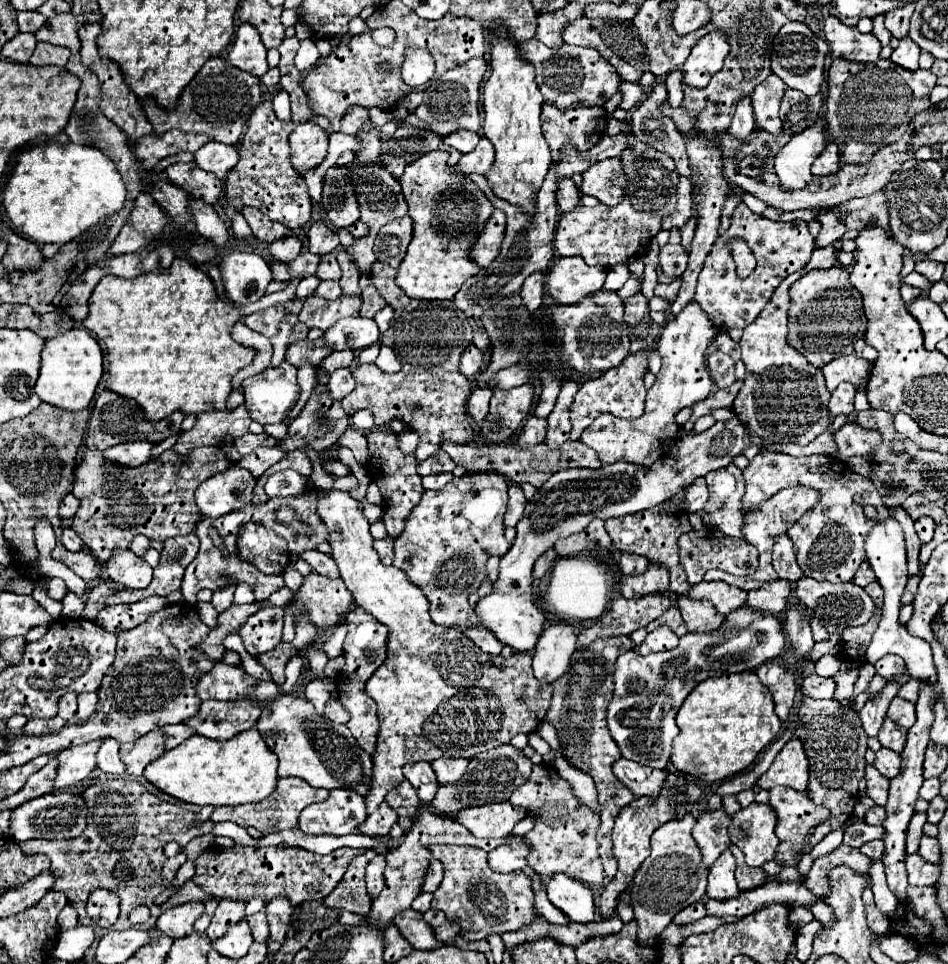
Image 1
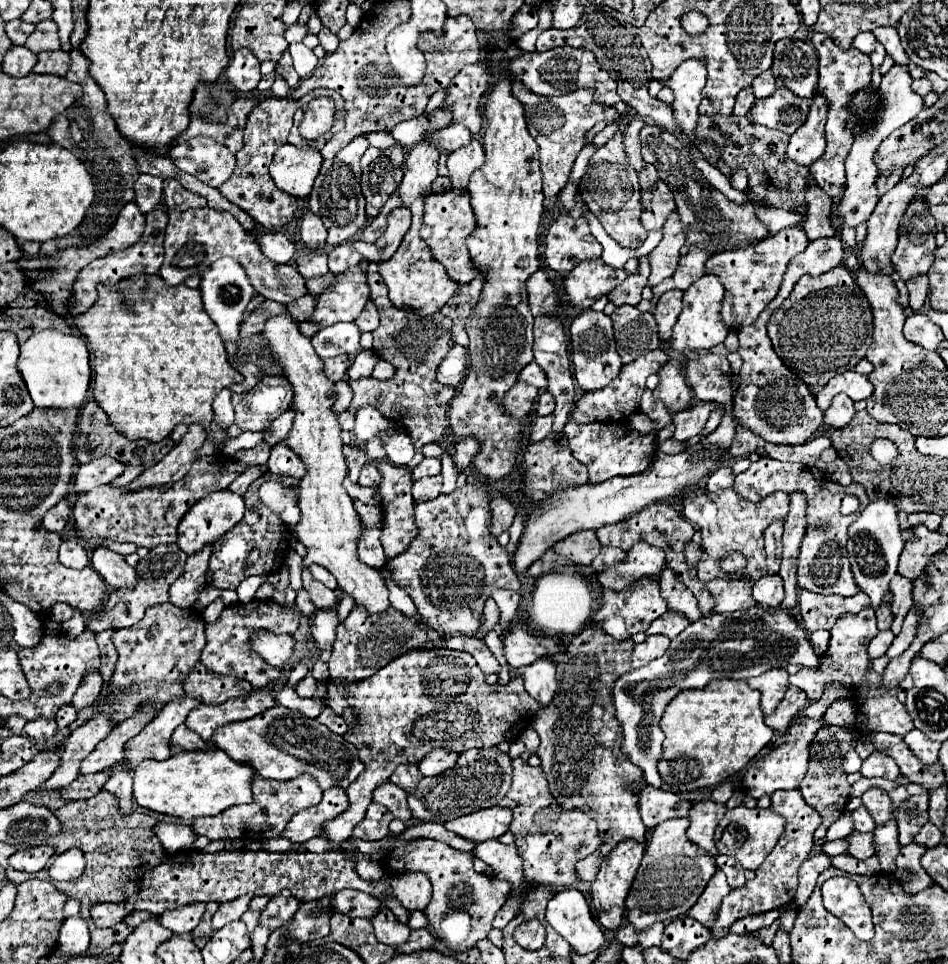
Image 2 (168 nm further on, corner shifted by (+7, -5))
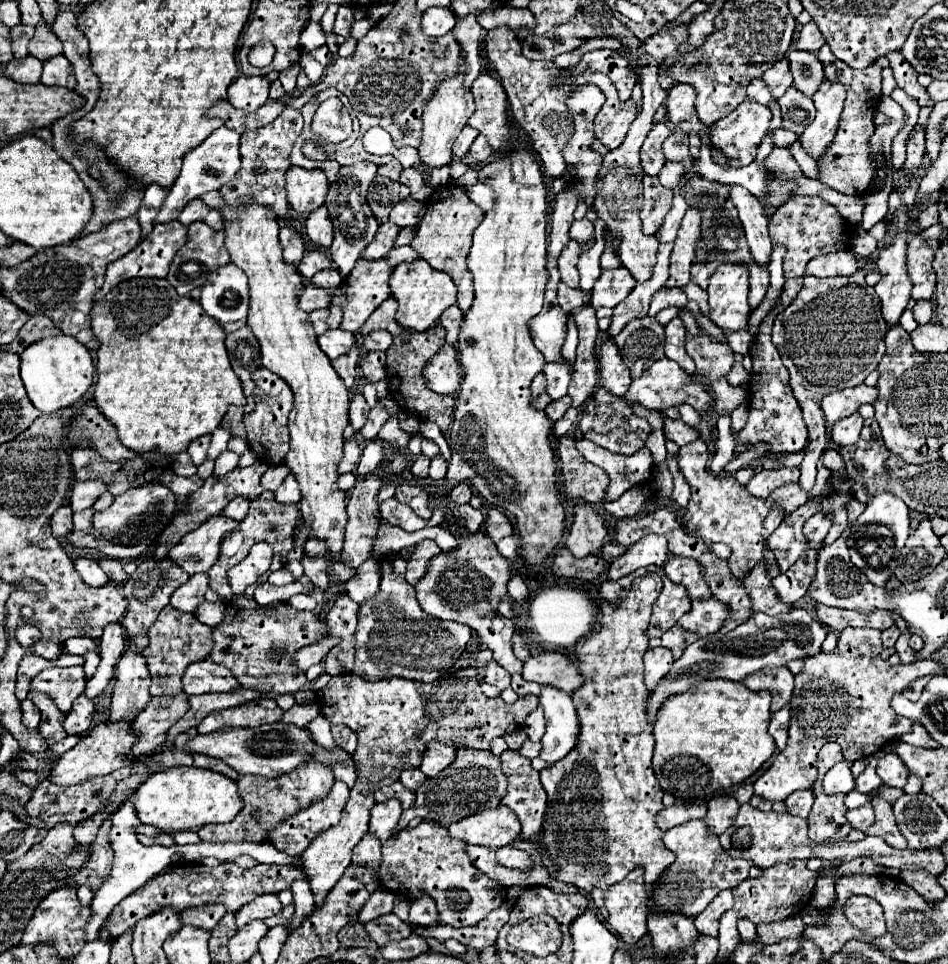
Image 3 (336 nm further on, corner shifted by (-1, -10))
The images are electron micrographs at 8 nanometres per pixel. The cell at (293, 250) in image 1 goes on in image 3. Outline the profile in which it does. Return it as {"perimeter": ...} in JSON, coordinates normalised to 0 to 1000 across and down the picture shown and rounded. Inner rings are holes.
{"perimeter":[[[300,233],[295,238],[295,254],[300,258],[300,271],[308,273],[308,275],[314,275],[323,256],[321,256],[321,248],[312,242],[312,238]]]}

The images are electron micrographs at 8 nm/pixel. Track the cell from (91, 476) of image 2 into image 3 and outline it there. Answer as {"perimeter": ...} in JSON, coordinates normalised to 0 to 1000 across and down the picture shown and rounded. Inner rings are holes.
{"perimeter":[[[80,499],[74,509],[74,528],[89,530],[99,524],[99,520],[110,511],[108,499]]]}

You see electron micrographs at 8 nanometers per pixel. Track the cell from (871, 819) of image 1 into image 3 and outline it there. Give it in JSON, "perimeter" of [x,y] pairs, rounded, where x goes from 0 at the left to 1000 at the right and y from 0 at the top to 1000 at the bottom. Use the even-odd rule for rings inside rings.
{"perimeter":[[[918,833],[905,837],[905,839],[897,839],[892,843],[892,850],[895,854],[899,856],[899,860],[907,860],[907,862],[914,862],[918,858],[918,852],[922,850],[922,839]]]}

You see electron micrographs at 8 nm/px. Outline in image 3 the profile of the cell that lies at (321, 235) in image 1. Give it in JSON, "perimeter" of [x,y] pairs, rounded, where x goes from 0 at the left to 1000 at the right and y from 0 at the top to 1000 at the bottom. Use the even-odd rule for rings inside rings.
{"perimeter":[[[344,213],[335,215],[333,219],[327,221],[327,225],[323,227],[323,242],[327,246],[327,250],[331,250],[338,256],[348,256],[350,254],[350,229],[346,225]]]}

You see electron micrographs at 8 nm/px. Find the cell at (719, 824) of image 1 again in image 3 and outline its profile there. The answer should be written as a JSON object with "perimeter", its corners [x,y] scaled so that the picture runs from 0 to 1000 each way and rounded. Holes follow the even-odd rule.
{"perimeter":[[[764,823],[764,825],[755,825],[753,829],[749,829],[747,833],[747,843],[743,848],[749,864],[764,864],[770,856],[774,856],[776,845],[778,845],[781,833],[774,829],[774,825]]]}

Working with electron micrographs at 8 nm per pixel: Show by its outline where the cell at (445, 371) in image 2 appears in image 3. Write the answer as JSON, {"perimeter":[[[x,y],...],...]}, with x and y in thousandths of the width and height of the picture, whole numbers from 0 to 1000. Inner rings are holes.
{"perimeter":[[[468,356],[464,360],[464,364],[449,377],[449,381],[445,385],[445,391],[458,408],[479,410],[481,401],[487,395],[481,362],[473,356]]]}

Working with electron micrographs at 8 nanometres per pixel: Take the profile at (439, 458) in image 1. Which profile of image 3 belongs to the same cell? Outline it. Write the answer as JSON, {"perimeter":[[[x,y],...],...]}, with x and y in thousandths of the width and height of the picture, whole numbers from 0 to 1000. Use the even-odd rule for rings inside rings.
{"perimeter":[[[460,472],[454,480],[454,497],[468,497],[470,495],[470,476],[466,472]]]}

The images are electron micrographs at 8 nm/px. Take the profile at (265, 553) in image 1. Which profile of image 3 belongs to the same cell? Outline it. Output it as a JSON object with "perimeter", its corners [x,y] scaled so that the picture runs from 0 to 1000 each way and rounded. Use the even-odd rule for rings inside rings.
{"perimeter":[[[278,509],[272,518],[268,518],[264,522],[264,530],[259,534],[259,538],[251,545],[251,549],[243,551],[236,561],[234,561],[234,567],[232,567],[232,580],[228,582],[228,586],[224,586],[224,590],[219,592],[219,599],[222,599],[222,611],[228,613],[232,617],[234,623],[243,623],[245,619],[245,613],[238,605],[238,592],[247,586],[251,586],[264,572],[264,567],[268,563],[274,563],[274,561],[281,561],[285,563],[285,567],[289,570],[289,582],[287,582],[287,592],[293,592],[302,586],[302,576],[304,572],[308,570],[310,565],[310,559],[308,559],[308,553],[310,553],[310,547],[314,543],[314,526],[312,524],[293,524],[287,516],[285,509]],[[285,545],[291,545],[291,549],[287,551]]]}

